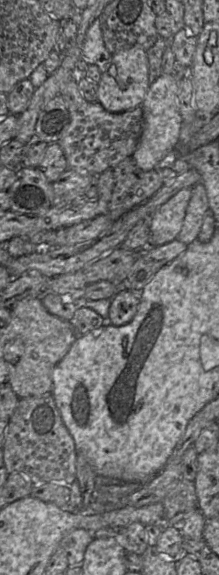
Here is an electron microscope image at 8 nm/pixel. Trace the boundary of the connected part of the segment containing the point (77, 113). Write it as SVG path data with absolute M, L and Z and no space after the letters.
M75 78L66 83L59 95L65 100L70 122L60 140L53 143L60 144L67 161L67 168L98 176L133 155L143 130L141 105L124 112L109 112L98 101L85 100L78 90Z

